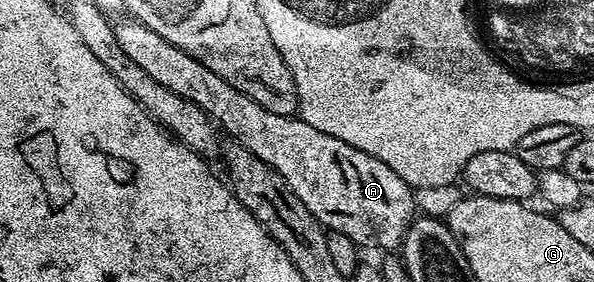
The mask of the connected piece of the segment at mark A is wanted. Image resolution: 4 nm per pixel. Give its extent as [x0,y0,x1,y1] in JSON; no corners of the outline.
[114,18,417,250]

